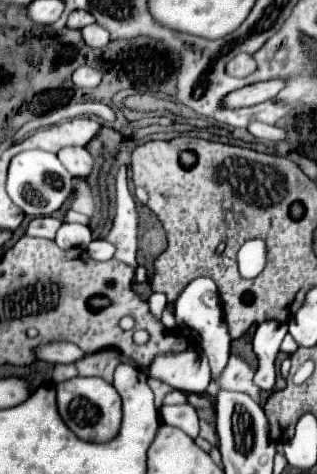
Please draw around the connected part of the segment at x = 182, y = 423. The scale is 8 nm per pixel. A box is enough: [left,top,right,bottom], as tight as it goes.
[159,403,198,439]

